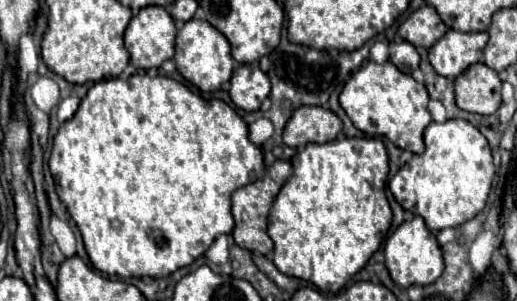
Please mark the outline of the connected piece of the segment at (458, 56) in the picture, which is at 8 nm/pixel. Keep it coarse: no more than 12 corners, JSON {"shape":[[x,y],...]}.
{"shape":[[448,30],[432,48],[440,76],[482,60],[488,32]]}

